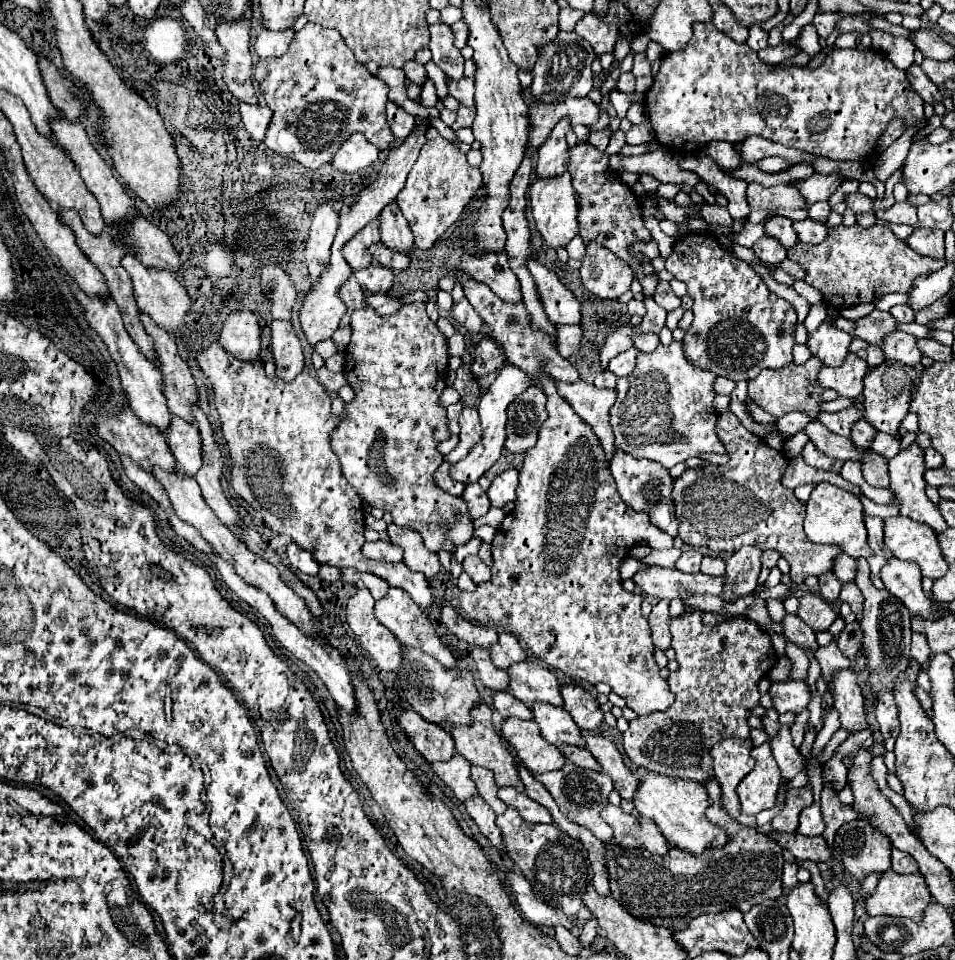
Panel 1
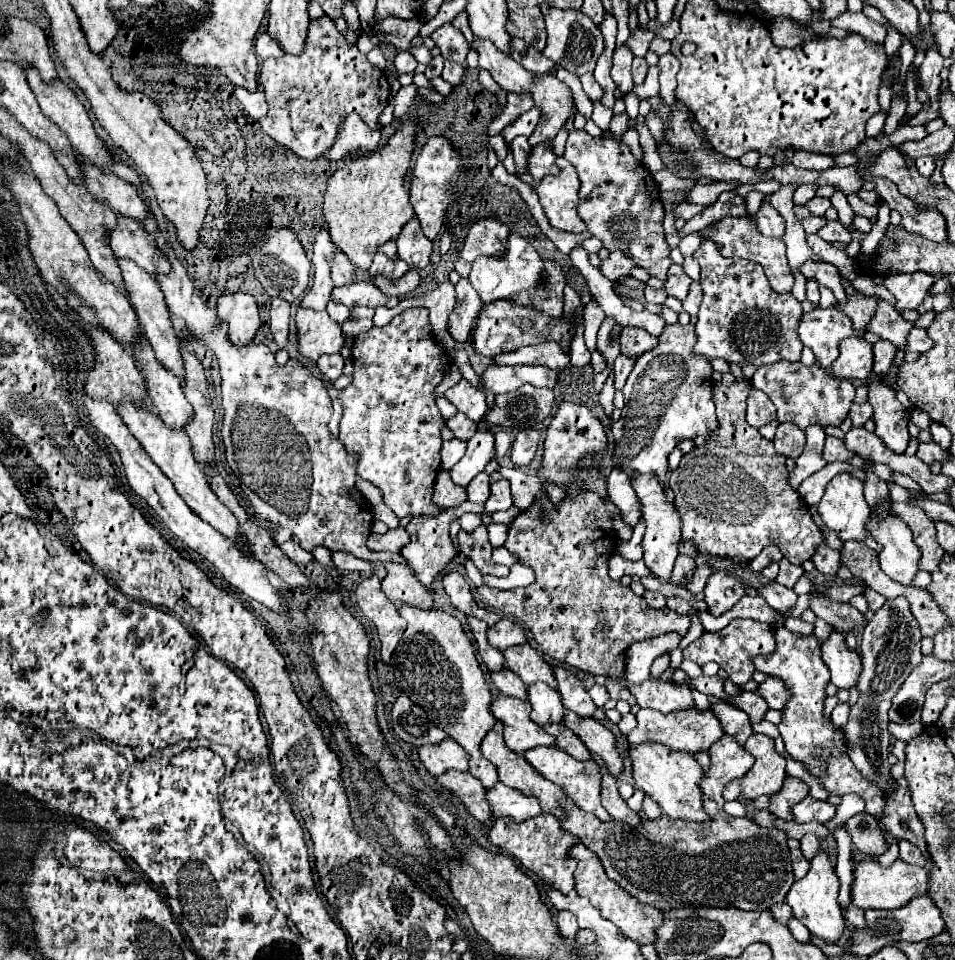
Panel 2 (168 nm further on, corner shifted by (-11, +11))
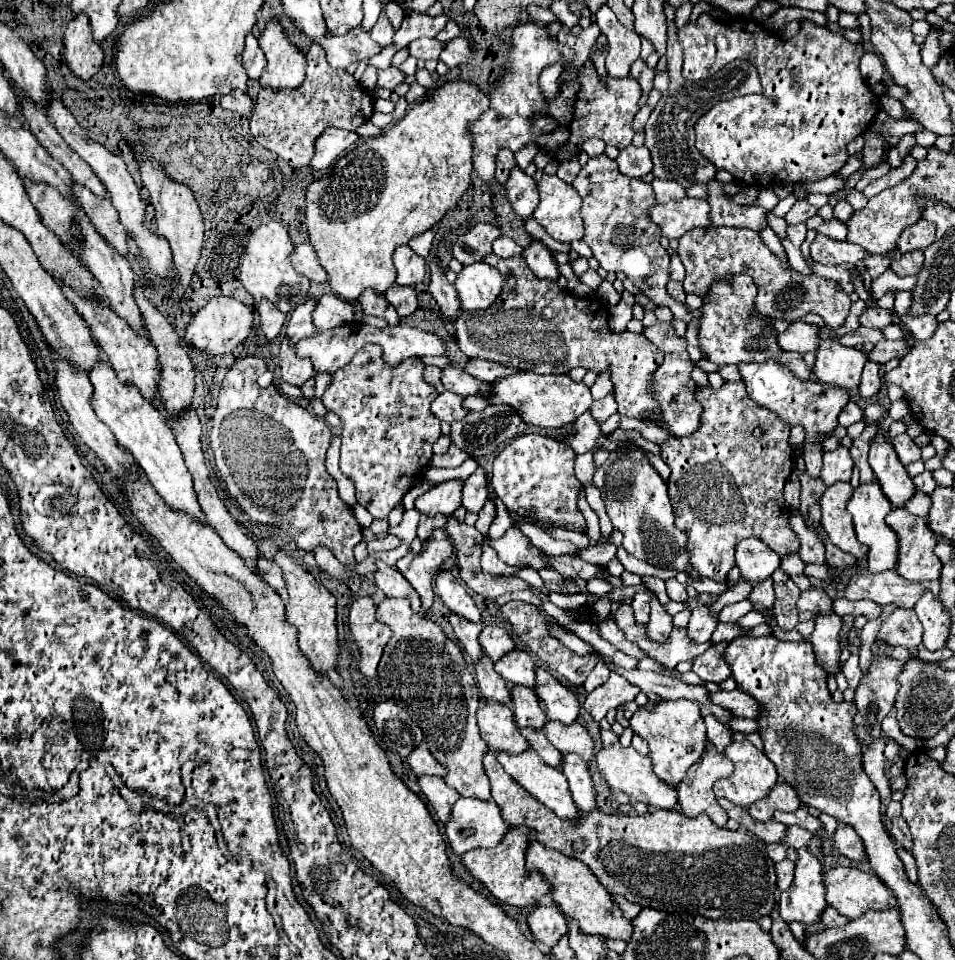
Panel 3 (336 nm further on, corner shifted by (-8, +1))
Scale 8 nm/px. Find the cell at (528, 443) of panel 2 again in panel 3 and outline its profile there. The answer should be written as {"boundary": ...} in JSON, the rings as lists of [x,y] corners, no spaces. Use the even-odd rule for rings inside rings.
{"boundary":[[[523,434],[511,440],[493,460],[491,484],[509,512],[529,516],[539,528],[567,528],[587,534],[587,522],[577,508],[581,482],[573,472],[575,450],[541,434]]]}

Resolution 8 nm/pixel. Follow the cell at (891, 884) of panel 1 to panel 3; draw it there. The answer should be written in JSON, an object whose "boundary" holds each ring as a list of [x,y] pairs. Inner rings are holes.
{"boundary":[[[831,868],[823,872],[823,884],[827,904],[849,920],[861,916],[865,910],[887,910],[895,906],[895,898],[879,884],[879,878],[857,868]]]}

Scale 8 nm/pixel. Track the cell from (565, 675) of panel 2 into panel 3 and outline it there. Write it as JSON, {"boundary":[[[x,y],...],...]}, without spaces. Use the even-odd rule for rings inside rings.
{"boundary":[[[535,668],[535,694],[539,698],[541,708],[545,710],[549,720],[557,720],[563,724],[571,724],[575,722],[577,714],[579,714],[579,700],[575,698],[575,694],[561,686],[547,670],[543,668]]]}

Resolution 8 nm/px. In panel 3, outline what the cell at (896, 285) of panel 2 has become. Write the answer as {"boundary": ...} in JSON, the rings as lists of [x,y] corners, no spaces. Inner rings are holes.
{"boundary":[[[865,308],[859,316],[859,324],[861,326],[869,326],[869,328],[885,328],[891,324],[891,318],[895,314],[889,310],[883,310],[883,308]]]}

